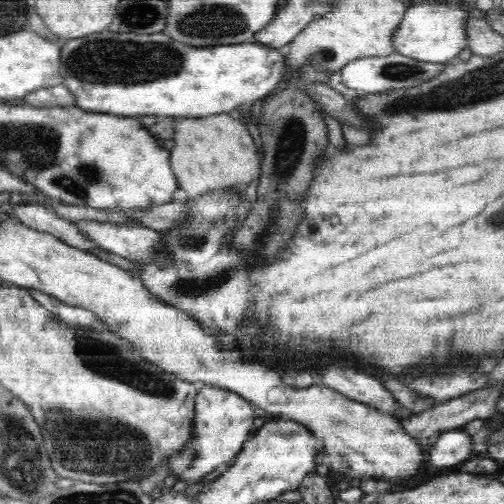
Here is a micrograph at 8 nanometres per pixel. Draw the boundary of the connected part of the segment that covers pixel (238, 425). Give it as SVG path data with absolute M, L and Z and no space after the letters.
M198 385L194 402L192 438L180 448L180 454L176 454L176 458L168 462L172 470L170 476L178 476L178 480L190 480L188 484L212 472L216 464L234 460L234 456L238 456L241 451L240 446L245 443L246 436L254 427L254 406L234 391L213 385Z

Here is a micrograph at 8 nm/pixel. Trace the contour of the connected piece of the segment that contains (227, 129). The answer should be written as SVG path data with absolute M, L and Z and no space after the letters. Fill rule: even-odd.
M230 114L202 117L204 120L196 120L196 117L182 118L180 124L176 120L176 146L170 150L174 176L187 198L200 198L202 194L220 190L221 187L248 186L256 182L261 172L260 156L244 122L237 117L232 118ZM178 128L182 136L178 136Z

